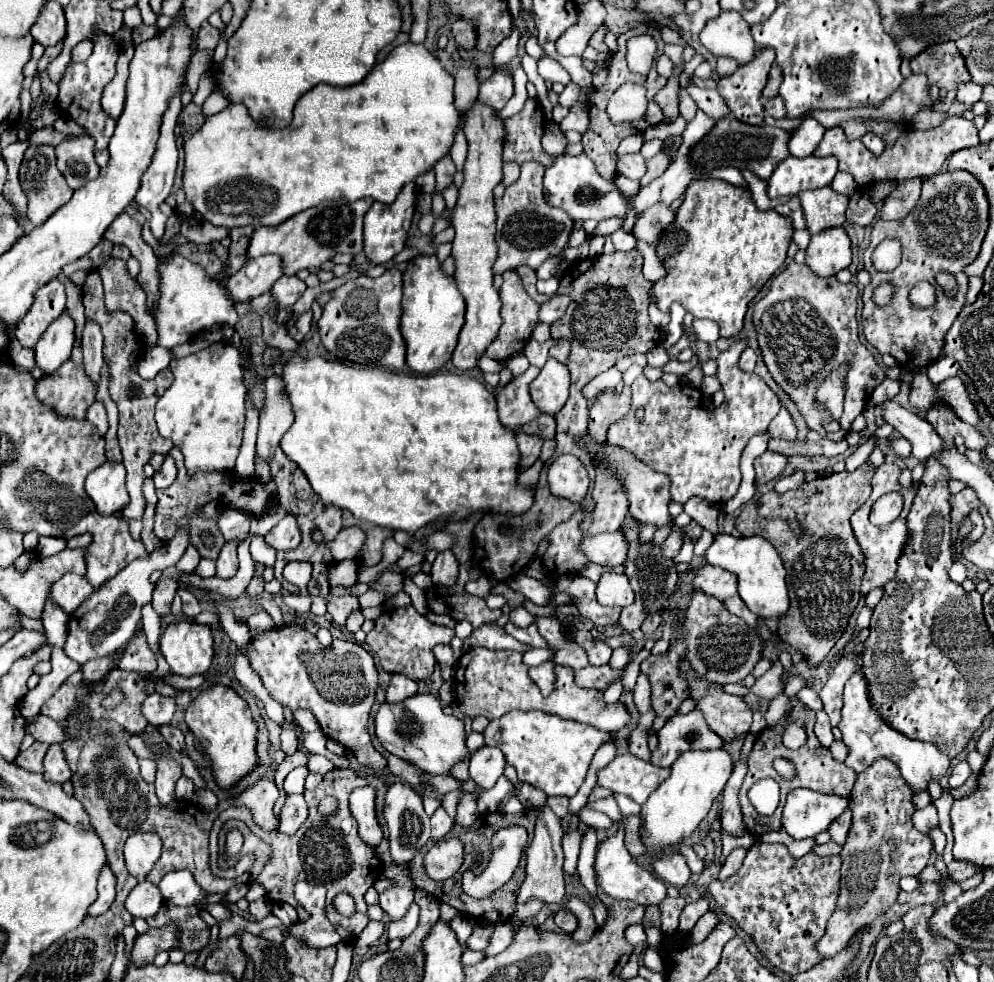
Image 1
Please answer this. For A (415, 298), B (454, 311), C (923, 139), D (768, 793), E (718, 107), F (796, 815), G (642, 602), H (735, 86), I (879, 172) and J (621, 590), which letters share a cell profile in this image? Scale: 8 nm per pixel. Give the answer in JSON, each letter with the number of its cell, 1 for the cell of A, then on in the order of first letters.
{"A":1,"B":1,"C":2,"D":3,"E":4,"F":5,"G":6,"H":7,"I":2,"J":8}

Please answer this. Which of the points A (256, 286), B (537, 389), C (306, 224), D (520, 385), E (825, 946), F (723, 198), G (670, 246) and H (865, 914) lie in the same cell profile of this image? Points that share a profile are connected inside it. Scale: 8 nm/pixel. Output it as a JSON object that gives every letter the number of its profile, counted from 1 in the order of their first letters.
{"A":1,"B":2,"C":3,"D":4,"E":5,"F":6,"G":6,"H":5}

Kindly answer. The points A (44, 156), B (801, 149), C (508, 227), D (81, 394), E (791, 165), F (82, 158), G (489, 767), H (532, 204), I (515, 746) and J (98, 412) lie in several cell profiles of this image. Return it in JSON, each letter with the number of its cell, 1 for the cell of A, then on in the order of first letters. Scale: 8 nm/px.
{"A":1,"B":2,"C":3,"D":4,"E":5,"F":6,"G":7,"H":3,"I":8,"J":9}

